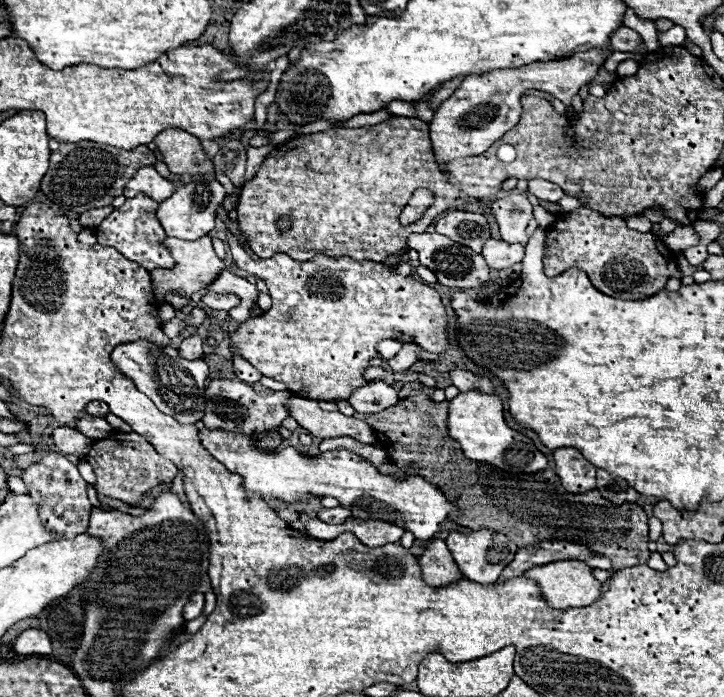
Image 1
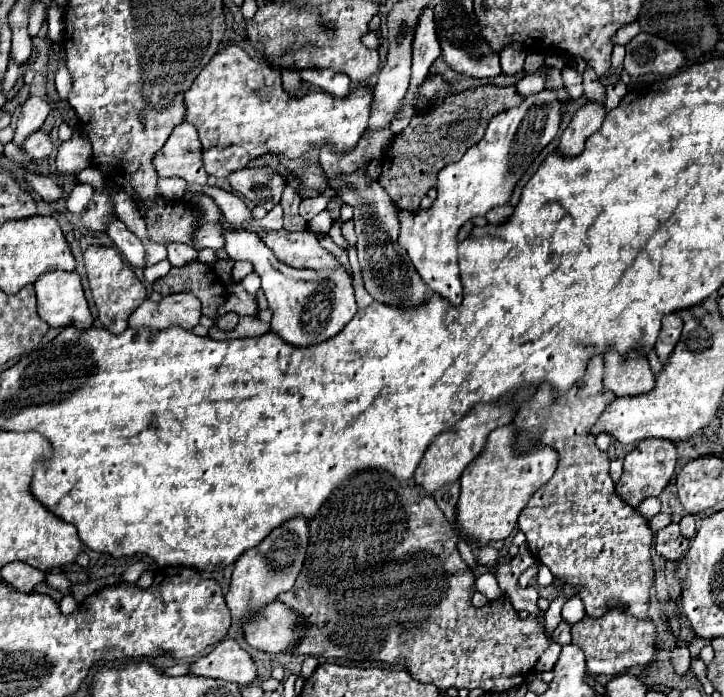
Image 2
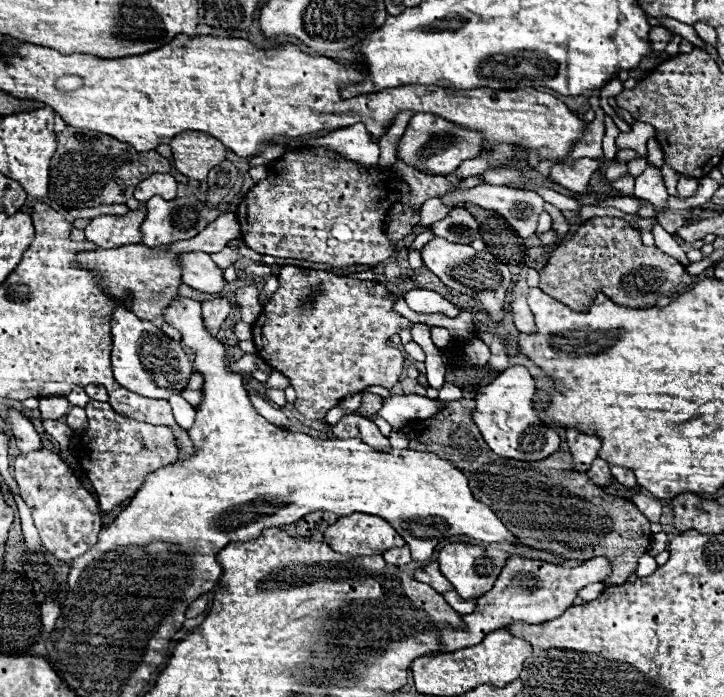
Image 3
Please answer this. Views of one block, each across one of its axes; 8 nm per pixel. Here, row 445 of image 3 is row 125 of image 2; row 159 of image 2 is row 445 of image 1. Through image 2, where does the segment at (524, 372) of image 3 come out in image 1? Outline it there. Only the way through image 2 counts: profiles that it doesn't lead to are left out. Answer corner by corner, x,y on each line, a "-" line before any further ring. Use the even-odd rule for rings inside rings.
478,390
462,392
450,400
448,432
460,442
466,458
476,462
488,462
508,472
538,472
544,470
548,458
534,446
534,442
512,430
504,420
504,402
498,394
484,394

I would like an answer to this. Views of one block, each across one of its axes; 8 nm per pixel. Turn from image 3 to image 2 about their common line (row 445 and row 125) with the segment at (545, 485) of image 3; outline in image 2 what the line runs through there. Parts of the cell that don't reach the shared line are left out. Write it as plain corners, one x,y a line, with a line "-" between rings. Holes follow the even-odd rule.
494,84
478,86
456,96
448,96
442,104
426,110
424,114
416,114
406,130
394,136
390,148
380,158
382,174
378,182
386,188
388,196
402,210
416,212
420,208
422,196
430,188
434,188
434,178
438,168
460,160
472,144
476,144
486,130
490,116
508,110
522,100
506,100
506,88
494,88

